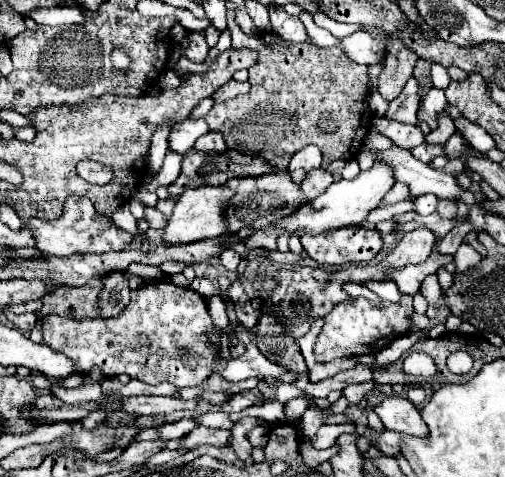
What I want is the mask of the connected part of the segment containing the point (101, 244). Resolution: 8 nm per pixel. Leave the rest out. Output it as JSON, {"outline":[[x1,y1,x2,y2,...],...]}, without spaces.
{"outline":[[77,196,65,202,65,212,61,220,53,220,53,224,45,224,43,220,29,220,29,224,25,226,33,232,37,240,37,248,43,254,53,254,53,256,101,254,101,252,111,252,111,250,125,250,135,240,129,232,119,230,111,218,99,216,89,200,77,198]]}

